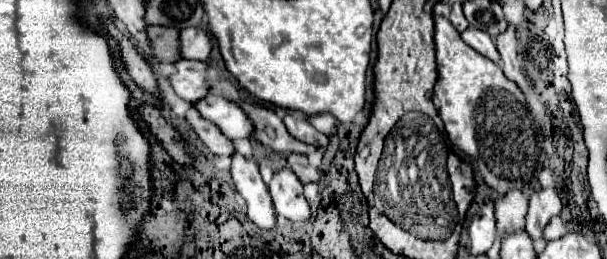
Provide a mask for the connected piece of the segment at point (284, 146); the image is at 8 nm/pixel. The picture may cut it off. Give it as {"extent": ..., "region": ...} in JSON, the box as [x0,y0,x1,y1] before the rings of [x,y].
{"extent":[237,100,315,154],"region":[[[239,100],[237,102],[241,108],[245,108],[245,114],[249,116],[249,120],[253,122],[253,138],[257,142],[261,142],[263,146],[275,150],[275,152],[301,152],[307,154],[311,150],[315,150],[315,146],[303,144],[297,138],[293,138],[287,130],[283,120],[269,108],[265,106],[257,106],[253,102],[245,102]]]}

